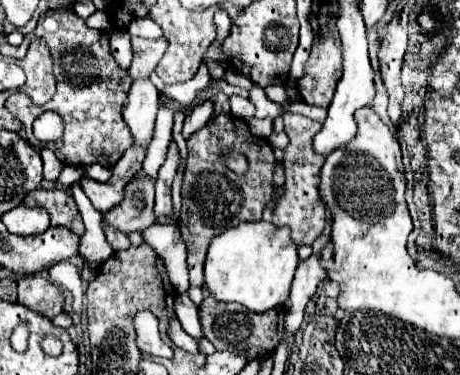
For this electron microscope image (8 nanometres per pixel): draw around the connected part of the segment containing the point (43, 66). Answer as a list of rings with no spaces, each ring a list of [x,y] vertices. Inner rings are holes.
[[[43,39],[33,40],[29,52],[17,64],[25,70],[27,82],[19,88],[29,94],[35,104],[45,104],[55,94],[55,72],[53,54]]]

